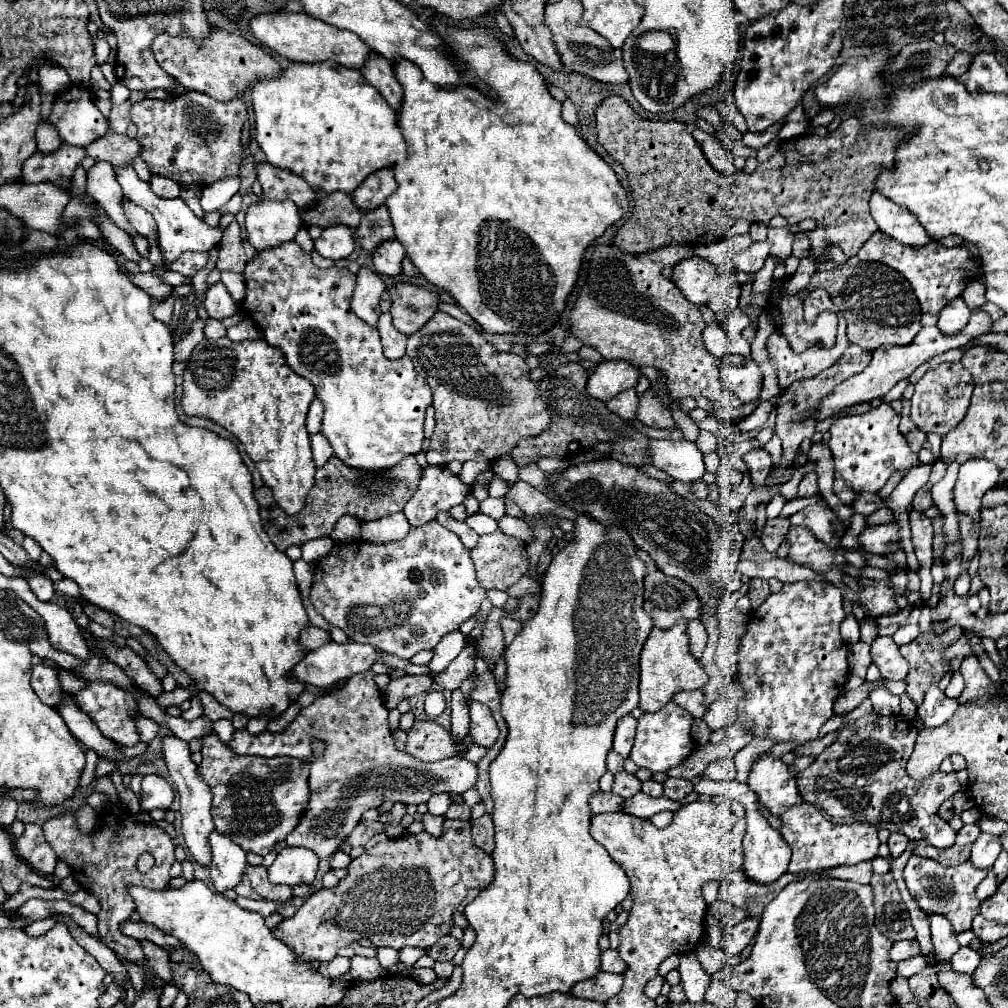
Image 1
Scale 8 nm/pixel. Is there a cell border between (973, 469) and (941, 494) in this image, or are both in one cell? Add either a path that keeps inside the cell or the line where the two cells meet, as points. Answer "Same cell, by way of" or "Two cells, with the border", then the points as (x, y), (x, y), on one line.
Two cells, with the border (957, 512), (953, 497), (953, 489), (961, 465)

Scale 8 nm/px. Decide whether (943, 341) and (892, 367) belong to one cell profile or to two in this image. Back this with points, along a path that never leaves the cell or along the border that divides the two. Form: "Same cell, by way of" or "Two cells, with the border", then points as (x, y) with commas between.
Same cell, by way of (930, 347)

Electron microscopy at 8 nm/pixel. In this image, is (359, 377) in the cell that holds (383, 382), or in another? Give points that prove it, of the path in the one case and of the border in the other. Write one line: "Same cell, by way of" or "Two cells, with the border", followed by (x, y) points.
Same cell, by way of (372, 385)

